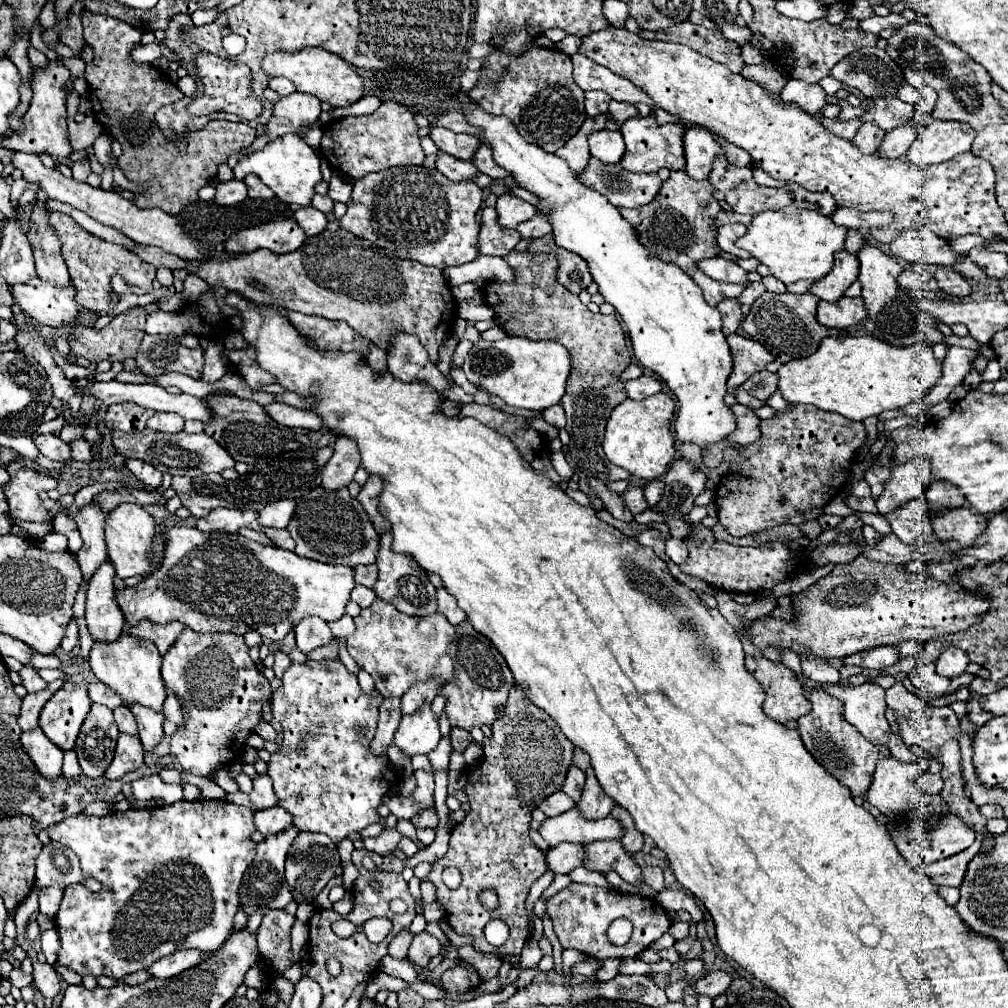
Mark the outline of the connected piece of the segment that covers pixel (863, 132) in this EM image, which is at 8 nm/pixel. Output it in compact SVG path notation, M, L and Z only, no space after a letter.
M862 123L862 127L858 129L858 133L854 135L852 143L856 147L860 147L860 151L864 155L872 155L878 149L882 137L884 137L884 131L880 131L874 123Z

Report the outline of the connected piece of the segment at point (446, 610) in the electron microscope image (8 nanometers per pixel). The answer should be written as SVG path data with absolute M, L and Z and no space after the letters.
M442 587L438 589L436 593L438 597L438 611L452 623L452 625L462 625L466 621L466 615L464 611L456 605L456 597L454 595L448 595Z

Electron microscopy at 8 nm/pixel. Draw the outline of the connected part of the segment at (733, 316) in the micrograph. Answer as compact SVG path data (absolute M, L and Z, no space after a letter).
M724 299L716 305L716 309L722 315L722 333L730 335L738 329L742 321L742 311L740 311L740 301L738 299Z

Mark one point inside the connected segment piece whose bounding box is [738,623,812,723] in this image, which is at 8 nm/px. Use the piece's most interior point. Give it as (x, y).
(785, 699)

